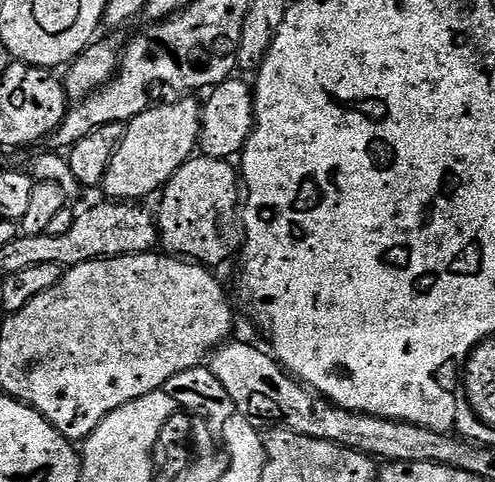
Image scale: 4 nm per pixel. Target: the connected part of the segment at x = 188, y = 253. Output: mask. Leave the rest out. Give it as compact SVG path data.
M194 155L164 186L159 194L160 213L155 214L158 241L163 252L181 259L197 262L205 267L217 267L223 261L239 254L242 249L242 229L238 222L242 217L242 178L231 160Z

